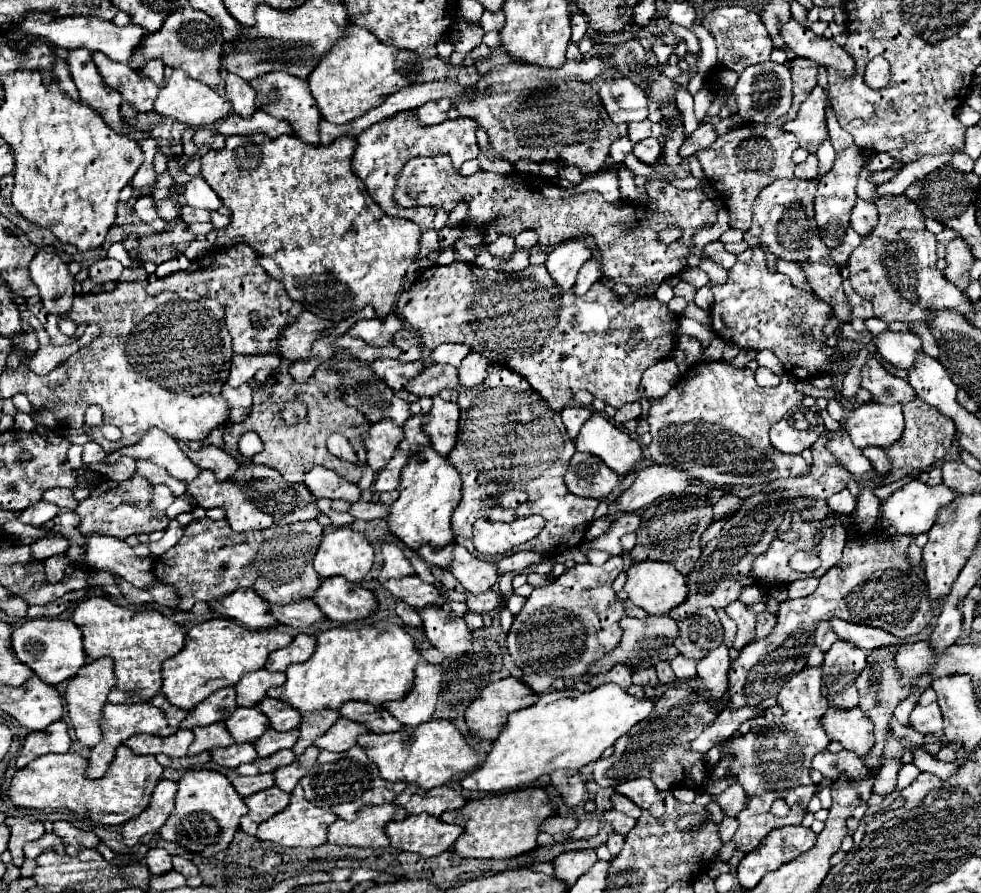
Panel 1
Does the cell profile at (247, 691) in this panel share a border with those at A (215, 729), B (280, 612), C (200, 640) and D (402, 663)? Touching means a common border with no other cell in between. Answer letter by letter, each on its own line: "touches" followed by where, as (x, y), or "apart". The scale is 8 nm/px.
A: apart
B: apart
C: touches (248, 673)
D: touches (277, 685)

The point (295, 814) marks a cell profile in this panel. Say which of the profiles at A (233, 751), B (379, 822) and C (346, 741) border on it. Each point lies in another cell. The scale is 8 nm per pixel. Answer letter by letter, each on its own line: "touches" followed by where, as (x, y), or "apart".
A: apart
B: touches (327, 830)
C: apart

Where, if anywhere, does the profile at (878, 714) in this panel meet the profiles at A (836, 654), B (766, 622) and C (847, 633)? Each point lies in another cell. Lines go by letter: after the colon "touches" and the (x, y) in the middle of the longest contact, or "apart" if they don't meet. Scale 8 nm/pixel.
A: touches (857, 678)
B: apart
C: touches (882, 647)

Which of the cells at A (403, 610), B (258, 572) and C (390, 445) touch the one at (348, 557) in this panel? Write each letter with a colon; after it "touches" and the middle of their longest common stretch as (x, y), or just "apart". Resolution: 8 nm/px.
A: apart
B: touches (313, 560)
C: apart

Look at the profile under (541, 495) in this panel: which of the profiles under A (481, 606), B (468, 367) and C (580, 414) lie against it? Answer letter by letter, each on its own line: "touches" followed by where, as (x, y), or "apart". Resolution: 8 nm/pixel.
A: apart
B: touches (480, 383)
C: touches (565, 430)

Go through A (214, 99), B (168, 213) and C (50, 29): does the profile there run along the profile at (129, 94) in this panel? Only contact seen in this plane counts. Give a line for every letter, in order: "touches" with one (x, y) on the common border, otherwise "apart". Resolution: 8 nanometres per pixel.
A: touches (156, 98)
B: apart
C: touches (109, 57)

